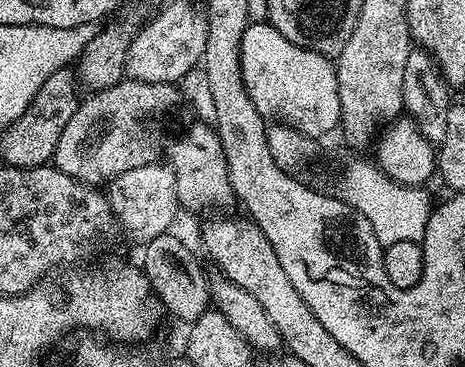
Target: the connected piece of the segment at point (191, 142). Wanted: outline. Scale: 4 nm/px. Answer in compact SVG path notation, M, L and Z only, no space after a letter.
M193 123L186 137L173 145L168 164L177 175L177 200L189 209L209 209L212 205L234 204L233 188L229 182L227 159L223 155L216 128L209 123Z

